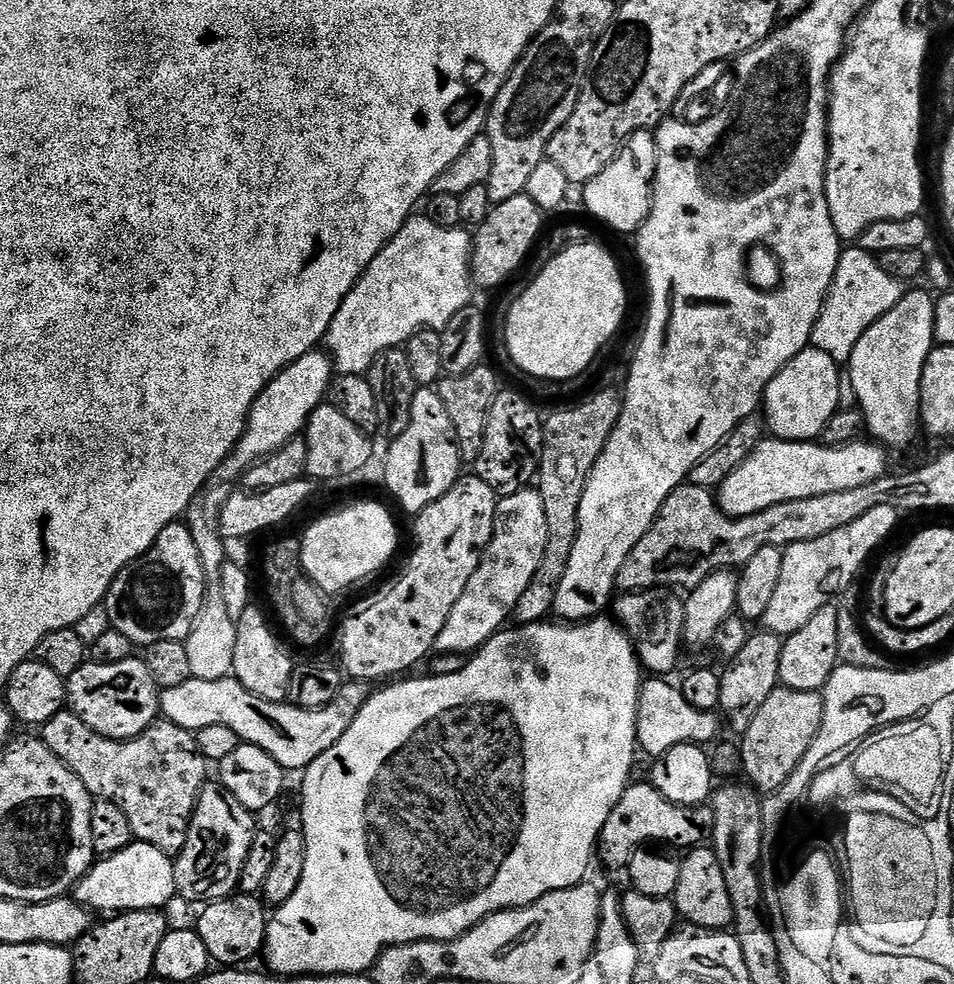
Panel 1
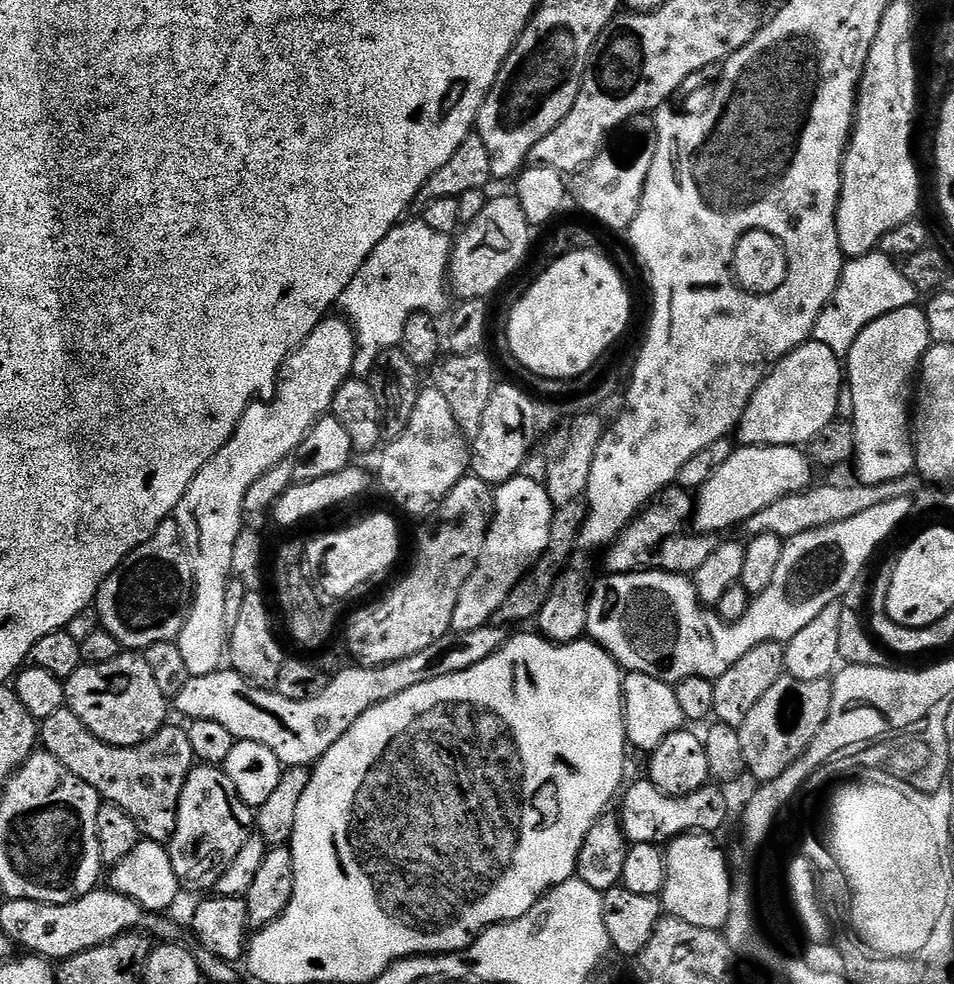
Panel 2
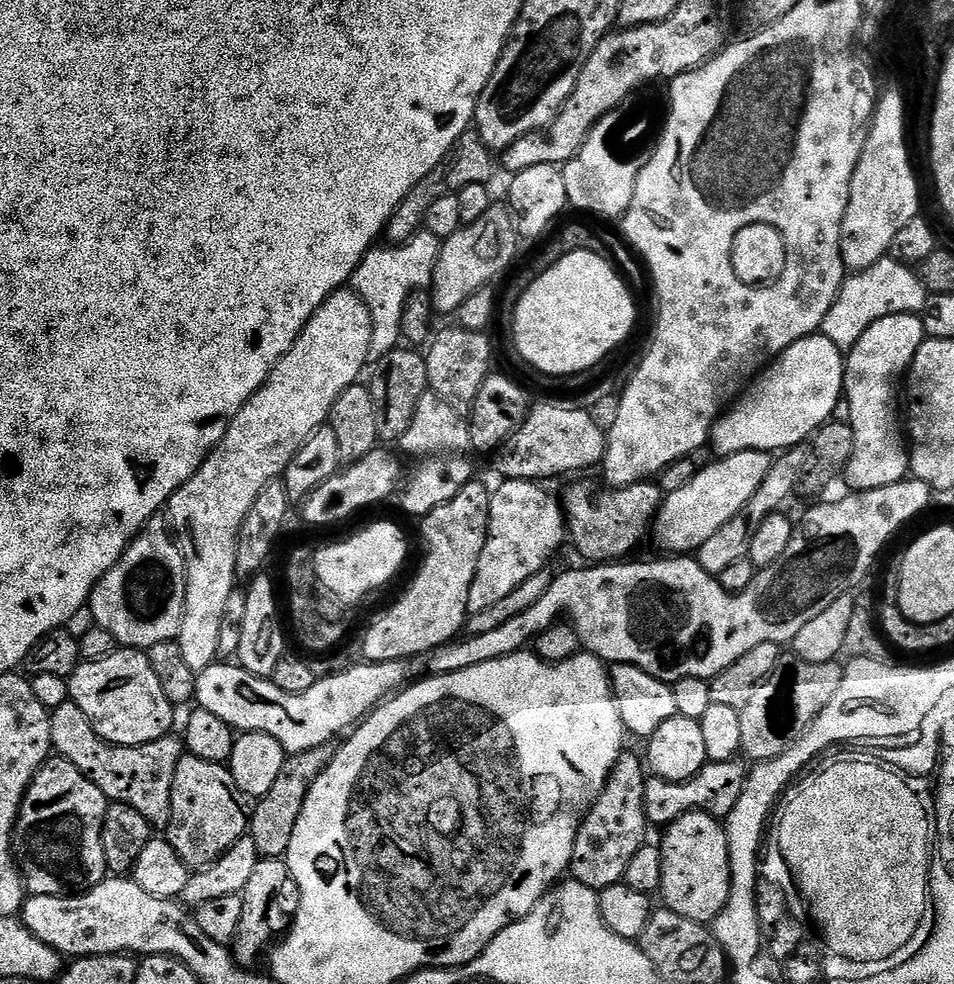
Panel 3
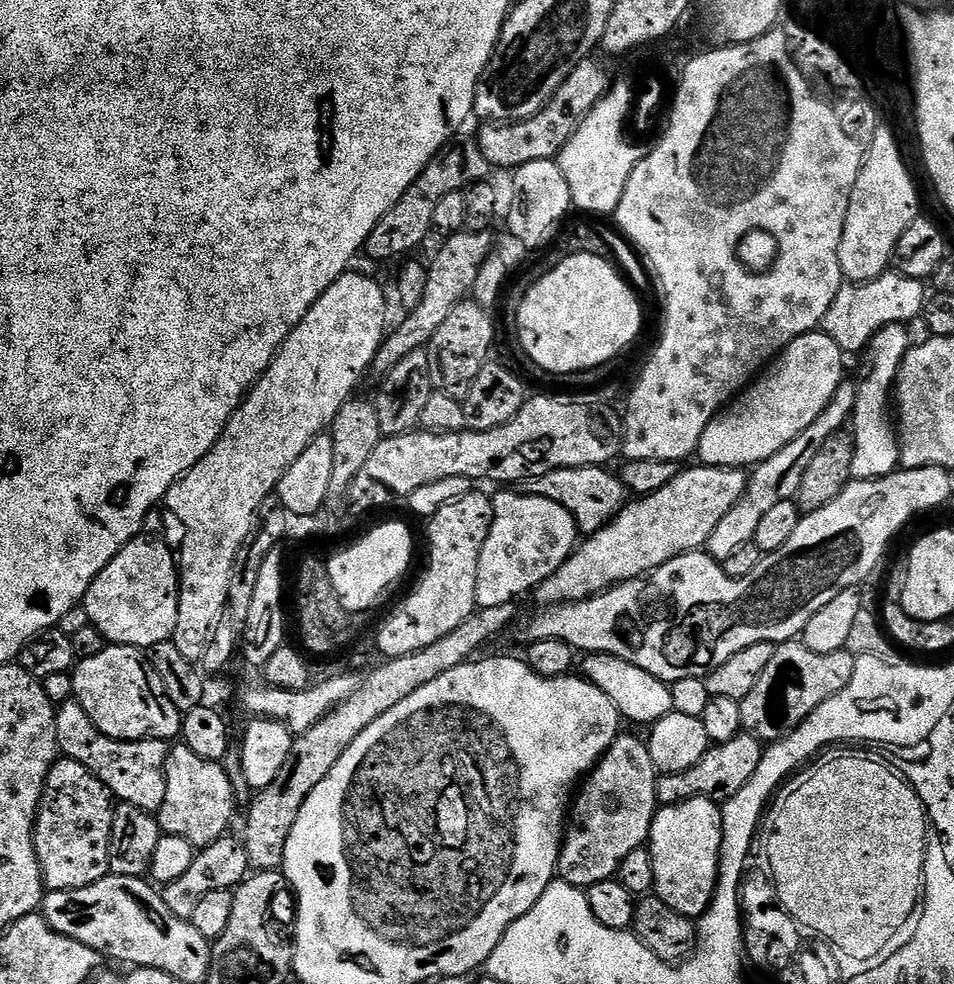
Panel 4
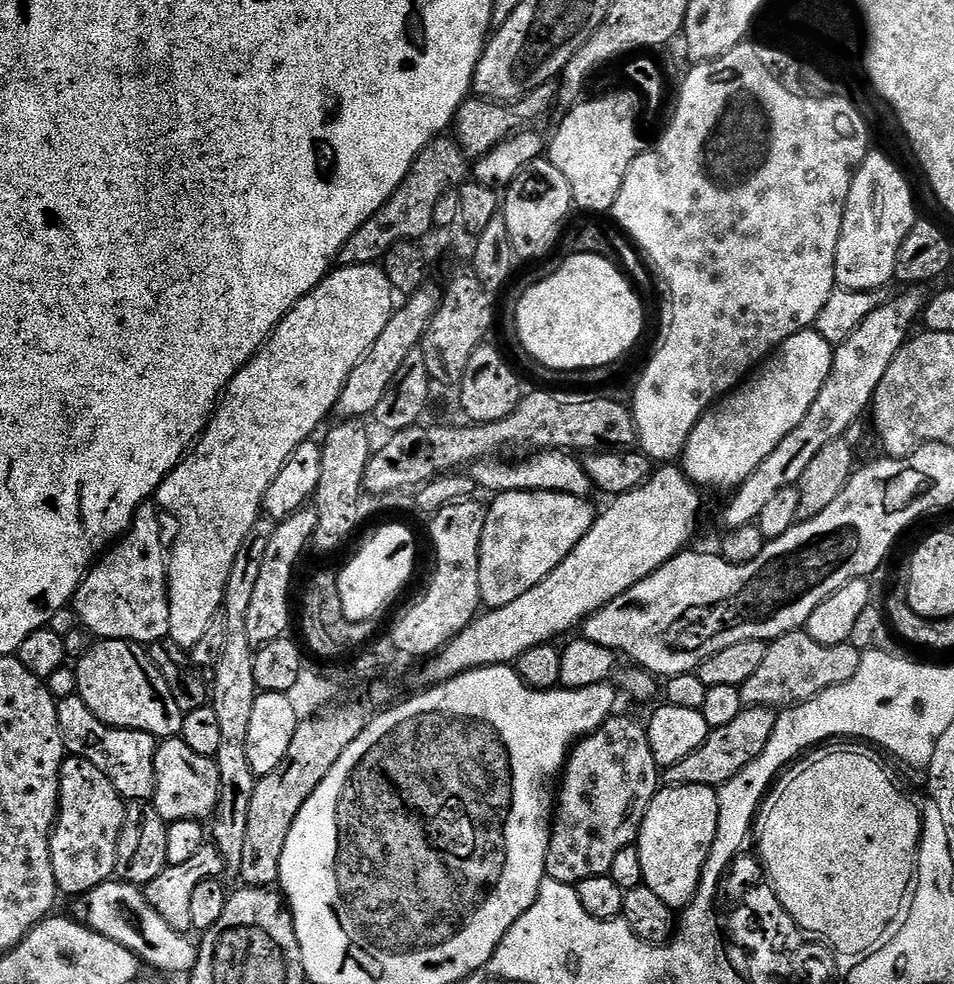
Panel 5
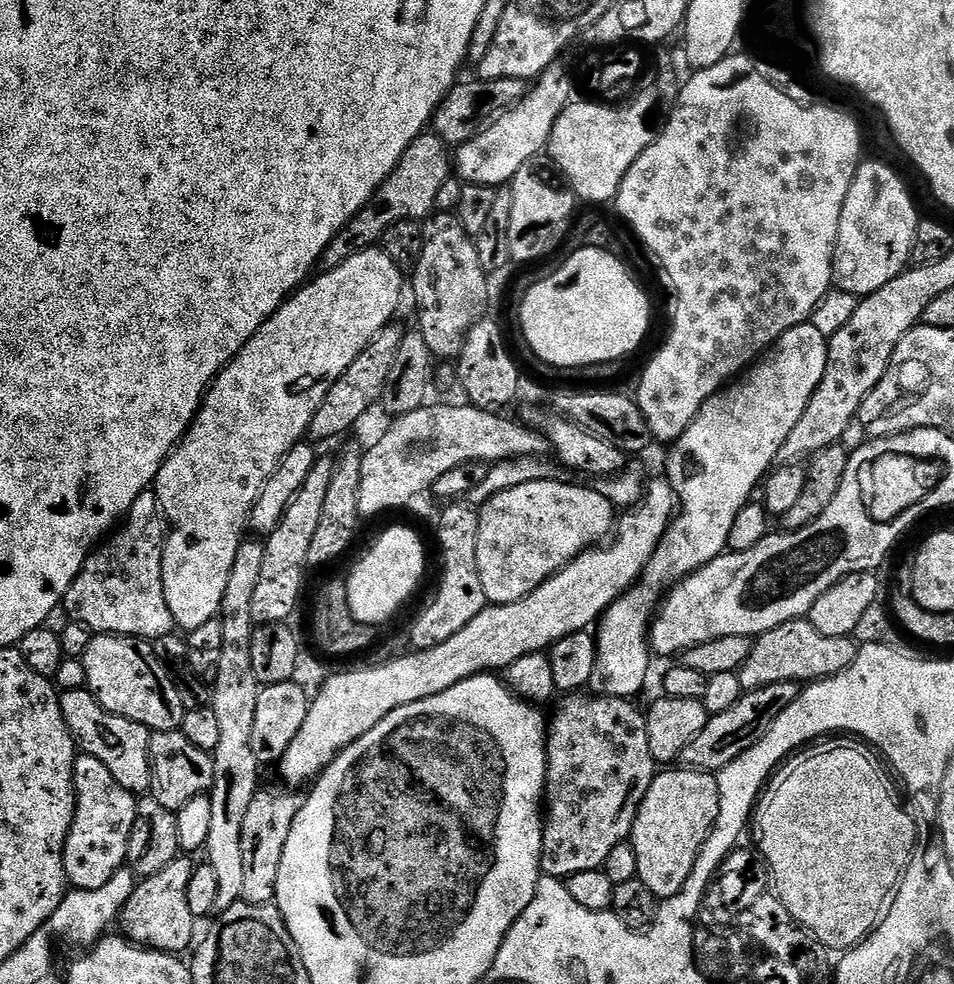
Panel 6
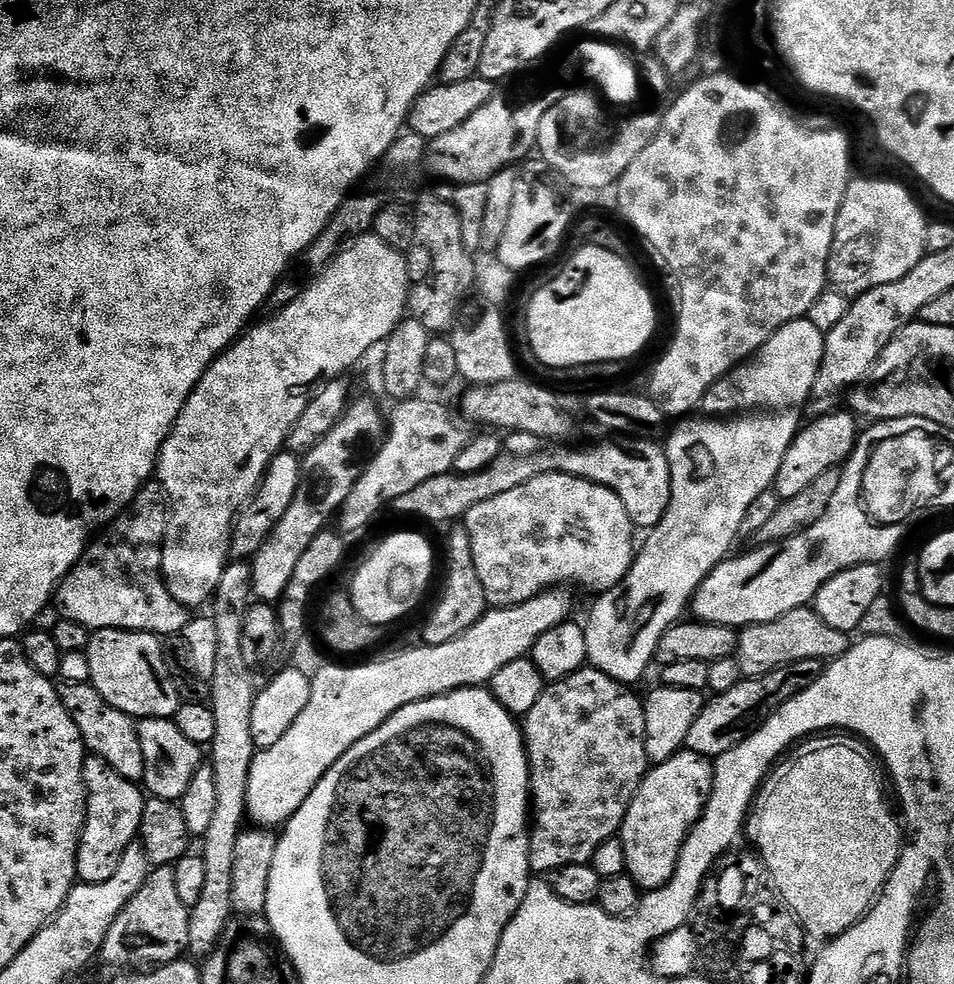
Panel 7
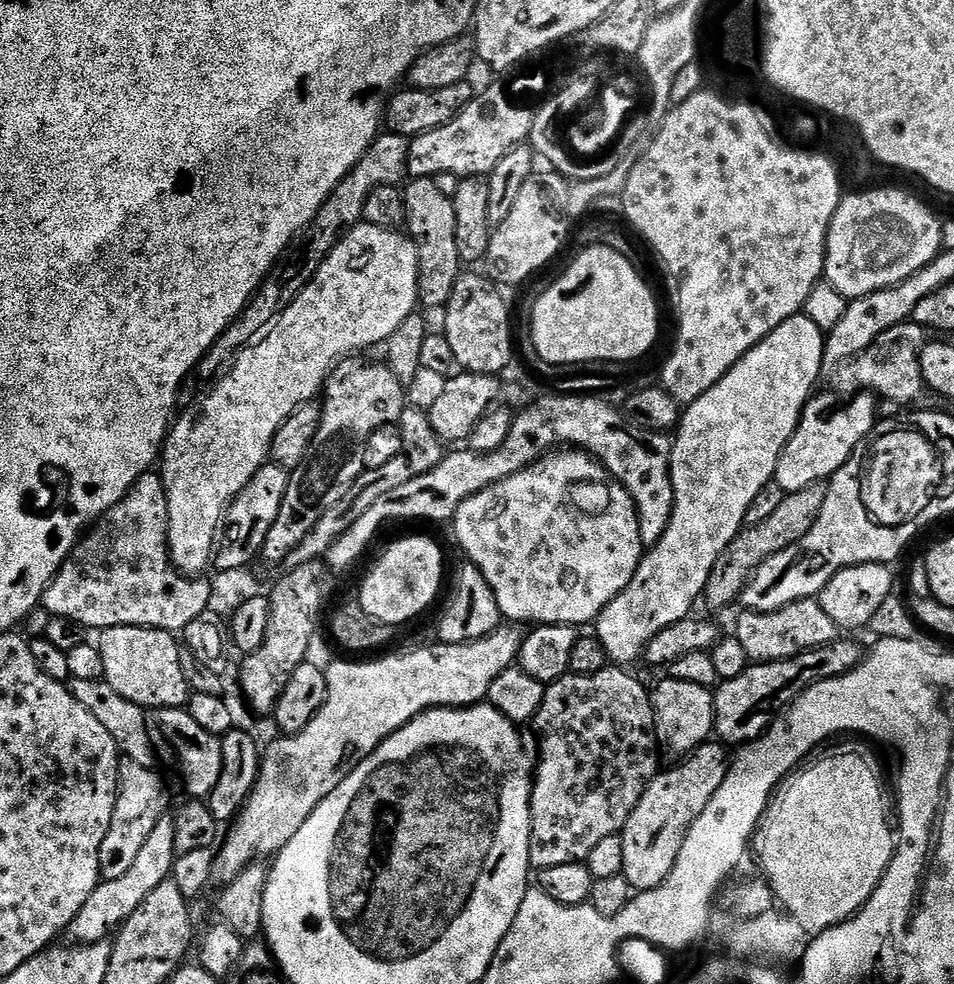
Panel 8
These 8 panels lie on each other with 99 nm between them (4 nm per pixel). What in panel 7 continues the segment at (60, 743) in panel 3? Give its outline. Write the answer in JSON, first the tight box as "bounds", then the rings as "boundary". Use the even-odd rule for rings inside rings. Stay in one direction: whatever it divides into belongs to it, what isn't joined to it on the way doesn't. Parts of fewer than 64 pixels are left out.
{"bounds":[58,683,146,781],"boundary":[[[61,683],[58,691],[62,698],[62,706],[66,706],[70,718],[74,718],[82,734],[85,749],[91,755],[101,756],[110,767],[118,770],[118,774],[122,774],[122,778],[143,781],[146,762],[142,758],[142,746],[136,729],[137,721],[122,710],[110,706],[110,702],[106,702],[106,698],[102,698],[102,694],[98,694],[98,690],[93,688],[91,683]]]}

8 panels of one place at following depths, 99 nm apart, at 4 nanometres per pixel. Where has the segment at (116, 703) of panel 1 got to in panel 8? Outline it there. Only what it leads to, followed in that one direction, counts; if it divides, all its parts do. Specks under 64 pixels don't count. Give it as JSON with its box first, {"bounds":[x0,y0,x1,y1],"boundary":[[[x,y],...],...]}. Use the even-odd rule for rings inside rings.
{"bounds":[98,626,190,710],"boundary":[[[118,626],[117,628],[103,629],[99,636],[98,647],[102,656],[103,680],[112,686],[122,698],[126,698],[145,710],[183,708],[187,705],[190,689],[188,680],[182,674],[182,662],[180,661],[182,648],[173,633],[164,632],[161,628]]]}

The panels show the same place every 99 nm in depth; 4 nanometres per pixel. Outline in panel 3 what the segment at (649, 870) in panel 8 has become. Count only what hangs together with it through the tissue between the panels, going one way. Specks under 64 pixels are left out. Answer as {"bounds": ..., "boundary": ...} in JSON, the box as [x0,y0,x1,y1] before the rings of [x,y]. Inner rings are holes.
{"bounds":[658,812,732,926],"boundary":[[[687,812],[673,824],[667,825],[663,832],[664,841],[658,844],[662,854],[662,886],[659,895],[664,896],[663,907],[669,908],[674,914],[682,914],[682,918],[690,918],[705,926],[711,925],[718,914],[722,914],[732,889],[732,867],[725,825],[717,817],[705,812]]]}

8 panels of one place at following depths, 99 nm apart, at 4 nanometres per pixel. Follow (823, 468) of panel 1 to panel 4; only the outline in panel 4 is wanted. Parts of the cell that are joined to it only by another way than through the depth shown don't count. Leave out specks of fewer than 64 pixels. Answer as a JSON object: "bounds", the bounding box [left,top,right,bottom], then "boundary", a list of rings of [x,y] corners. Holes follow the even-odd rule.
{"bounds":[534,467,749,605],"boundary":[[[685,467],[673,480],[666,482],[662,490],[654,490],[654,494],[625,503],[610,523],[602,526],[602,530],[598,530],[593,536],[587,537],[557,572],[550,574],[550,578],[546,578],[536,587],[534,599],[537,600],[537,605],[575,604],[578,600],[588,600],[616,584],[639,576],[645,577],[658,566],[682,554],[703,549],[710,533],[718,527],[718,522],[722,522],[724,515],[730,511],[730,506],[734,506],[734,502],[738,502],[738,498],[744,493],[749,473],[743,468],[695,467]]]}

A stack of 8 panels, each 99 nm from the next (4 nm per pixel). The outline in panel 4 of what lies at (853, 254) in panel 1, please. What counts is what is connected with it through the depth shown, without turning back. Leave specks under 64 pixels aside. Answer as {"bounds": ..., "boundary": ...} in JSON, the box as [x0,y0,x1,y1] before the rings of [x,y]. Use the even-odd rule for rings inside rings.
{"bounds":[819,270,926,354],"boundary":[[[889,270],[878,278],[868,280],[864,284],[845,282],[841,284],[838,294],[834,294],[834,302],[830,302],[830,310],[820,319],[819,331],[824,332],[846,354],[863,353],[872,340],[886,326],[891,324],[907,325],[921,315],[926,303],[924,296],[925,281],[903,276],[901,272]]]}

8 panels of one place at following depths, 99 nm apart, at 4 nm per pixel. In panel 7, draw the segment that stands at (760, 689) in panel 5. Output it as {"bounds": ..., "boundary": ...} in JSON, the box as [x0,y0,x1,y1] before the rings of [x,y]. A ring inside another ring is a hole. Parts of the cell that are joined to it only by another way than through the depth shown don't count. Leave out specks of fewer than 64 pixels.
{"bounds":[735,606,850,677],"boundary":[[[805,606],[774,618],[774,622],[752,624],[739,629],[740,641],[736,647],[735,660],[745,677],[765,676],[776,668],[785,668],[794,662],[822,660],[831,662],[847,654],[850,647],[849,633],[834,630],[827,622],[818,618],[815,607]]]}

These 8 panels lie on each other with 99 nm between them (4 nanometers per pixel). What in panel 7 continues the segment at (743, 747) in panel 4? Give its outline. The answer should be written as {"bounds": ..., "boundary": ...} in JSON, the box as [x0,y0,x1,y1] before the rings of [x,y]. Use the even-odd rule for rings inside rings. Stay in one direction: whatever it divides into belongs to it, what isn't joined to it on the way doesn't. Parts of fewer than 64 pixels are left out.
{"bounds":[687,660,825,758],"boundary":[[[822,660],[794,662],[785,668],[776,668],[765,676],[744,678],[733,689],[713,695],[698,714],[694,726],[690,726],[687,751],[715,758],[734,750],[747,736],[757,732],[787,700],[814,686],[825,667]]]}

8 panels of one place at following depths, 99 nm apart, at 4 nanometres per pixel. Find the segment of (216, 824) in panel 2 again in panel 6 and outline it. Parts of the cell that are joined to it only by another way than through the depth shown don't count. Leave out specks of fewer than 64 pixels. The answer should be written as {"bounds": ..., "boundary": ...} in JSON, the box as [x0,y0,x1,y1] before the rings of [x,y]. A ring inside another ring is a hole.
{"bounds":[150,731,214,813],"boundary":[[[183,731],[152,732],[150,738],[150,762],[152,763],[151,799],[166,810],[179,813],[191,800],[211,793],[214,782],[213,753],[199,748]]]}

